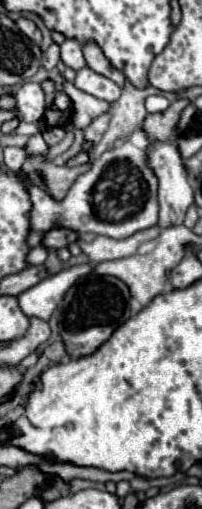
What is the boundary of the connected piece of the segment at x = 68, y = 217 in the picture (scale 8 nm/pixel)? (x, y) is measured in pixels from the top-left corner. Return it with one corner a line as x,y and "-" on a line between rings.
137,127
129,139
117,143
113,149
95,159
91,163
91,169
73,183
67,197
61,201
55,201
47,193
41,193
39,187
31,187
31,231
45,233
51,231
51,227
67,227
75,233
89,231
113,239
125,239
137,231
157,225
157,177
147,167
147,147
147,135
143,135
143,129

